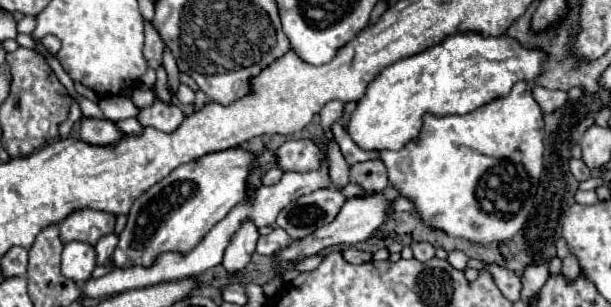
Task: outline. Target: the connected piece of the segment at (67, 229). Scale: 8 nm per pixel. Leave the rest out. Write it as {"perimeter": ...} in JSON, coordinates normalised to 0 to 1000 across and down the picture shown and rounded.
{"perimeter":[[[126,681],[100,720],[100,785],[139,785],[155,798],[165,772],[185,759],[188,700],[149,681]]]}

